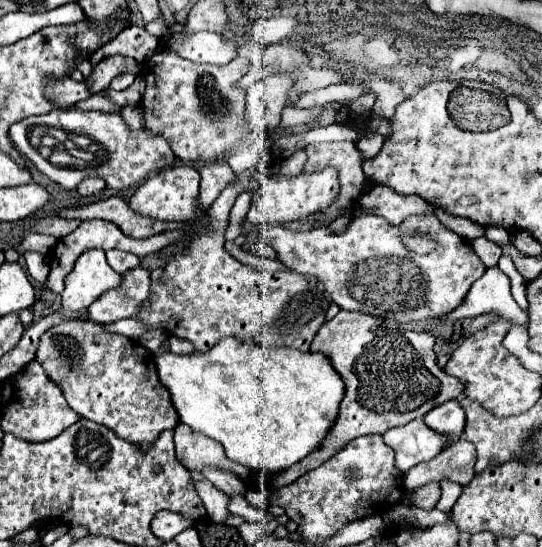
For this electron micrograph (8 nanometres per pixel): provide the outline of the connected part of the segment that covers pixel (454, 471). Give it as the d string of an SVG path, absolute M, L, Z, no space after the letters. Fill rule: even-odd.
M459 439L453 445L449 445L449 449L443 449L435 459L419 463L413 469L409 469L405 473L405 487L413 491L423 483L441 481L445 477L459 485L467 485L475 477L473 473L475 461L477 453L473 445L469 445L469 441L465 439Z

